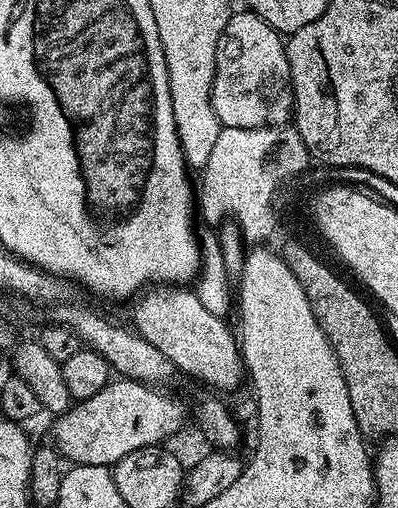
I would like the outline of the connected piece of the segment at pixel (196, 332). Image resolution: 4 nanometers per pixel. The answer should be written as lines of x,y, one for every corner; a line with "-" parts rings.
155,285
147,288
134,303
133,328
148,339
152,347
168,355
179,374
187,373
214,389
234,389
241,383
242,377
244,381
246,366
235,330
233,333
223,318
208,311
193,288

